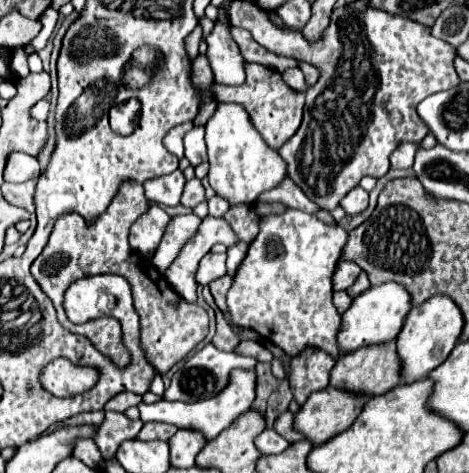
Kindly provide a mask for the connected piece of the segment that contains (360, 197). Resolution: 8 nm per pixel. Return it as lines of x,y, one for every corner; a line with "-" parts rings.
355,187
351,189
343,201
341,201
341,207
345,209
347,215
357,215
357,213
363,213
369,205
369,193
363,189
363,187

